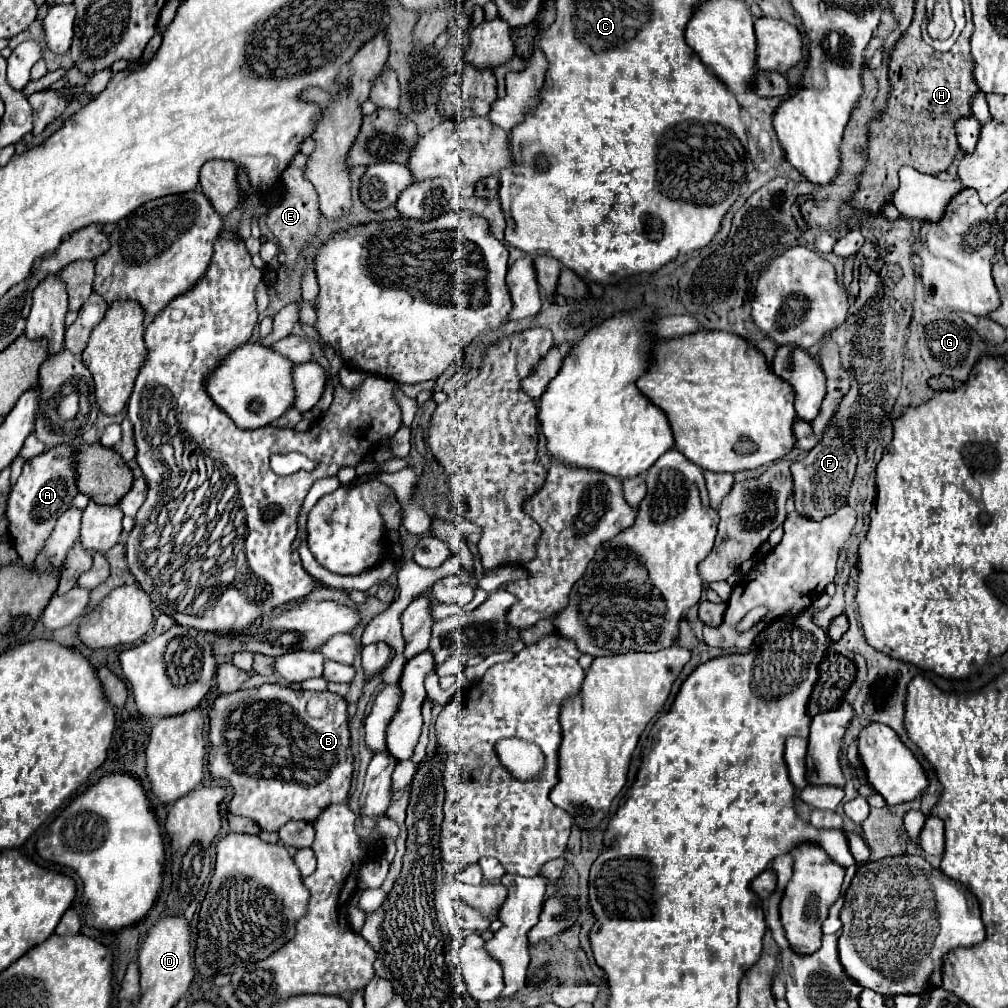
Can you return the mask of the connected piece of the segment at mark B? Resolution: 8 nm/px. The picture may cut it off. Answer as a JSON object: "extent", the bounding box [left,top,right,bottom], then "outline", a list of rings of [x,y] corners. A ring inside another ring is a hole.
{"extent":[209,684,353,832],"outline":[[[263,684],[259,688],[237,690],[235,694],[221,694],[209,714],[209,772],[213,778],[229,780],[235,790],[229,812],[255,820],[263,832],[279,832],[289,820],[315,822],[327,806],[349,804],[353,752],[347,702],[343,696],[323,692],[327,708],[321,716],[311,716],[307,704],[313,696],[321,696],[321,692]]]}

